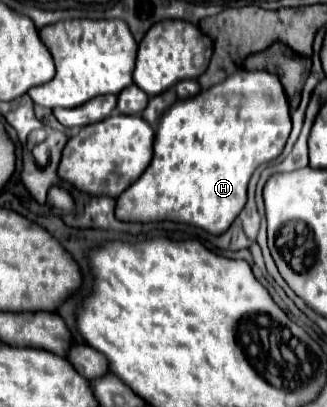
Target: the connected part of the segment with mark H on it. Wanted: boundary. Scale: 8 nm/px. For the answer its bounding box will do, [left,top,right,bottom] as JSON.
[115,71,291,235]

